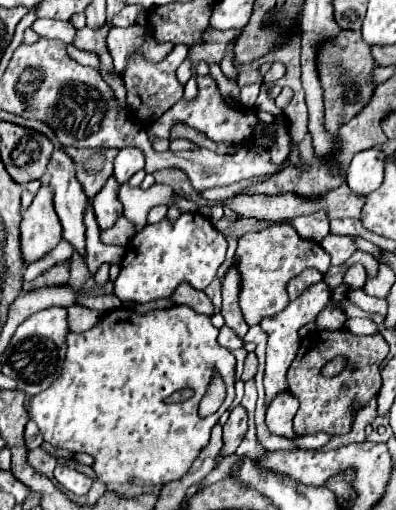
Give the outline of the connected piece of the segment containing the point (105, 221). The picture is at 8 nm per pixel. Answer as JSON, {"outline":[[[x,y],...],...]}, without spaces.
{"outline":[[[108,177],[104,187],[96,193],[96,197],[92,201],[96,221],[102,231],[110,229],[116,223],[116,219],[122,215],[122,203],[118,199],[118,189],[120,189],[120,185],[116,183],[116,179]]]}

